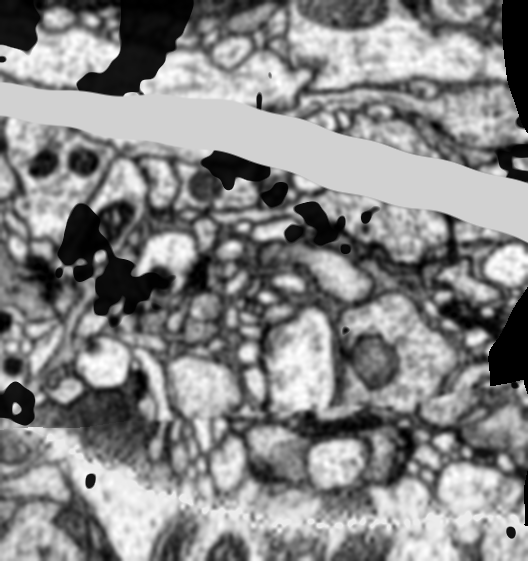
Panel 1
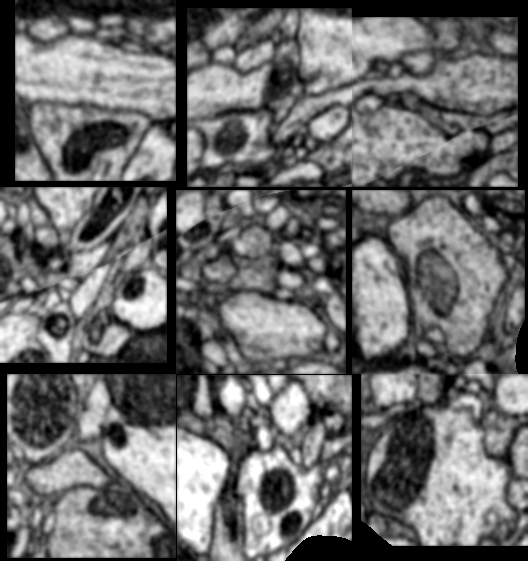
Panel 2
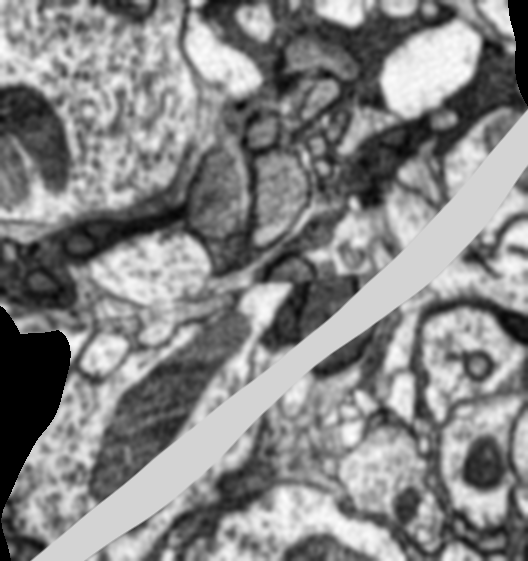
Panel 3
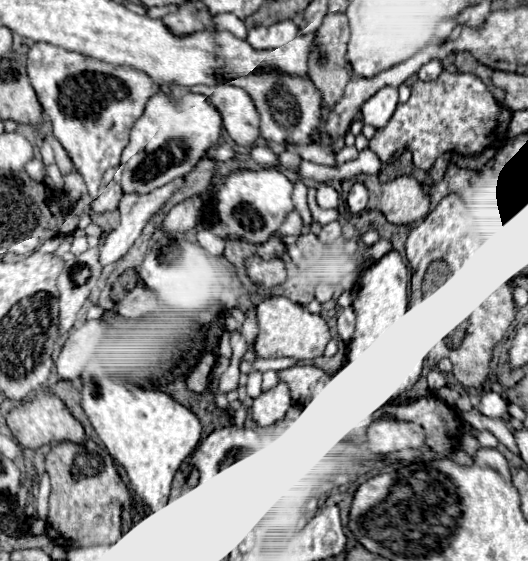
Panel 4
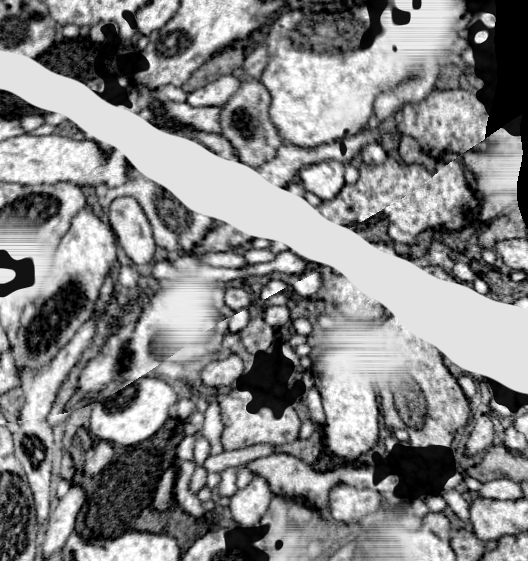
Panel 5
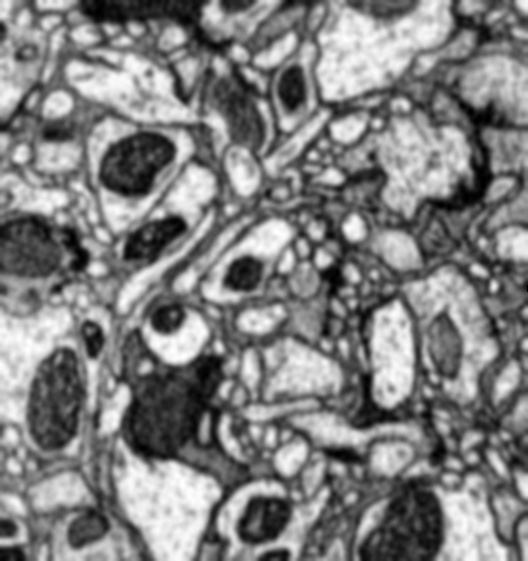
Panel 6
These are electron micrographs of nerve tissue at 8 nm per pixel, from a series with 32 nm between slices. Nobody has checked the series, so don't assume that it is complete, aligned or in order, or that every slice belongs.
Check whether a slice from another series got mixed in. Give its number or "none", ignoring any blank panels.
3

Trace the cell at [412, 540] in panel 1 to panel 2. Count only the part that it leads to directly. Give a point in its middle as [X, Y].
[431, 469]

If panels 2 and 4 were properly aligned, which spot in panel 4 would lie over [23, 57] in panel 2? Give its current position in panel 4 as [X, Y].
[32, 1]

